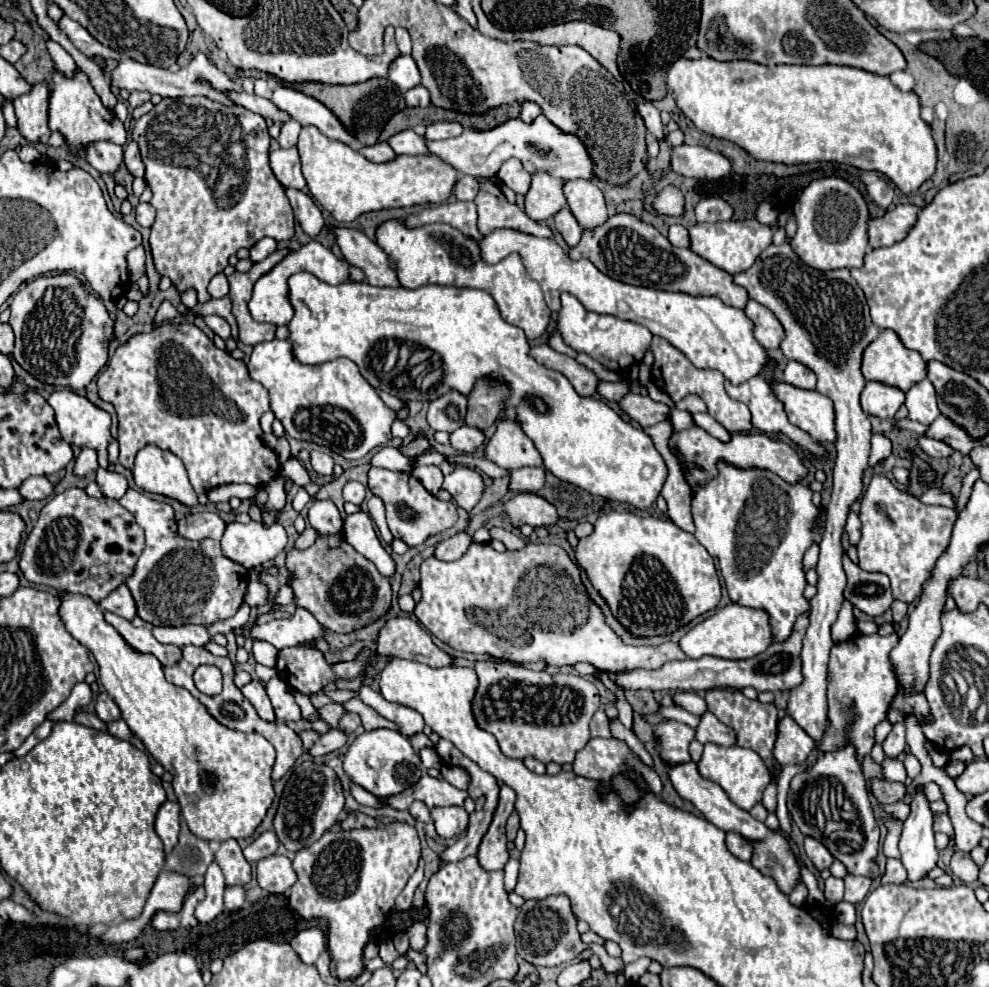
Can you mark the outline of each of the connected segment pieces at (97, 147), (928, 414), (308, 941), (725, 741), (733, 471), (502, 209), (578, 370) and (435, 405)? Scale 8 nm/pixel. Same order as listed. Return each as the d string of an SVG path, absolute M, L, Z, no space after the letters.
M96 142L96 144L88 146L86 160L98 172L102 172L102 174L114 174L120 168L120 164L124 162L122 146L112 144L112 142Z
M924 378L922 382L916 382L908 392L906 392L906 408L910 412L910 420L916 420L920 424L932 424L938 416L940 410L936 406L936 394L932 388L932 382Z
M308 928L298 932L290 944L306 964L314 964L318 956L326 950L326 938L320 928Z
M704 712L702 722L696 728L696 740L702 744L712 742L718 746L736 746L736 732L712 716L712 712Z
M720 464L720 476L716 480L710 480L700 492L694 494L692 498L692 518L694 518L694 524L696 524L696 540L700 544L704 544L704 548L708 550L710 556L716 556L718 558L718 564L720 564L720 572L724 576L724 582L726 582L726 590L728 590L728 596L732 602L736 604L742 604L742 606L750 606L750 608L762 608L770 614L770 620L772 620L772 630L774 630L774 642L784 642L792 628L794 628L794 622L796 622L796 616L806 612L810 608L808 600L802 596L804 588L806 588L806 578L804 578L804 570L802 570L802 556L804 552L812 546L812 542L818 542L822 538L822 530L814 530L814 518L818 516L818 508L812 504L812 490L804 484L796 484L796 486L790 486L788 482L784 482L782 478L778 478L774 472L768 472L768 470L740 470L740 468L732 468L730 464Z
M482 184L474 204L478 206L478 230L484 236L498 228L510 228L538 238L554 238L546 224L528 218L516 204L510 204L496 184Z
M548 344L534 346L530 350L530 356L538 364L544 364L546 368L552 368L552 370L562 372L580 396L592 396L596 392L596 386L598 386L600 380L596 378L594 372L590 372L588 368L584 368L582 364L578 364L574 358L552 350Z
M448 392L442 398L430 402L428 424L434 430L454 432L464 424L466 412L468 412L468 400L458 392Z

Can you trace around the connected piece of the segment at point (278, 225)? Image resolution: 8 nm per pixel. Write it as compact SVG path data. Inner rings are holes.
M202 96L176 100L164 98L152 108L152 112L136 120L132 138L140 146L146 166L146 182L154 192L150 200L150 204L156 208L156 220L150 234L154 266L160 274L166 274L172 280L178 292L196 290L198 302L206 302L210 300L210 294L206 292L210 278L220 274L228 266L228 258L240 248L252 248L264 236L270 236L278 242L292 240L294 214L288 198L284 196L284 186L276 180L268 166L270 134L266 120L260 114L240 106L224 108L222 104ZM220 178L230 182L230 192L212 192Z

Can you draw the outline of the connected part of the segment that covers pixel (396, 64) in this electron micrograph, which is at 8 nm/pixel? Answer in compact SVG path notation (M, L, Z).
M398 56L388 70L388 78L402 90L414 88L420 82L420 72L412 56Z

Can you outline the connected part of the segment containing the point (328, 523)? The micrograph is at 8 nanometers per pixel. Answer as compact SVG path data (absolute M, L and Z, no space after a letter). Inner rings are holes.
M316 500L308 510L308 522L318 536L334 536L342 532L342 516L330 500Z

